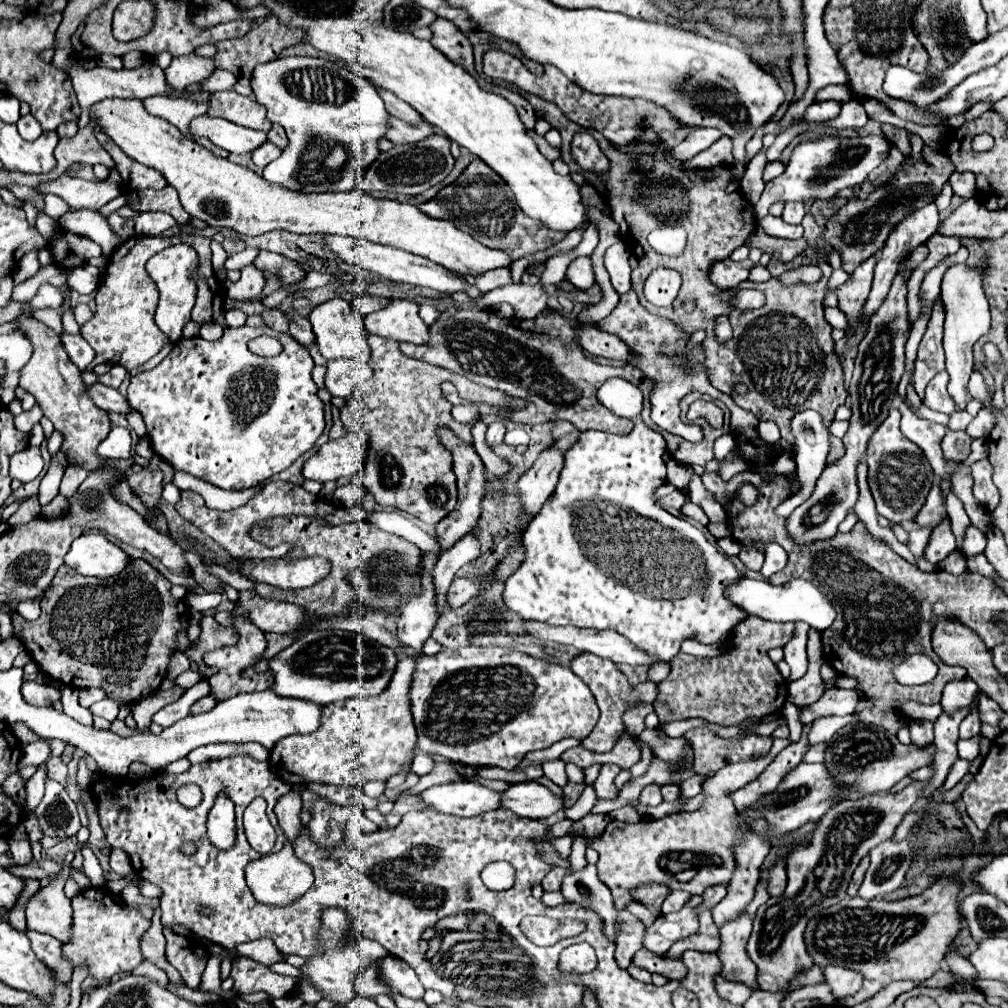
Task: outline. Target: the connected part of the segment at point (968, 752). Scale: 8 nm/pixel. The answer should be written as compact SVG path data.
M974 735L972 739L960 739L958 741L958 755L962 759L974 761L980 755L980 739L982 739L982 735Z

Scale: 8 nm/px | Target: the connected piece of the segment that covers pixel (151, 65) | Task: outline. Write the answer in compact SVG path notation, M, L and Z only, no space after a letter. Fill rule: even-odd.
M148 61L144 63L142 67L138 69L120 69L120 71L112 71L112 69L106 69L106 67L94 67L90 71L84 71L78 63L70 65L70 69L66 69L66 73L70 75L72 83L74 83L74 91L78 95L78 101L80 101L81 115L78 119L78 129L86 127L90 121L89 109L106 99L106 97L122 97L122 99L144 99L144 97L152 97L152 95L164 95L164 97L184 97L184 99L190 99L190 101L196 101L196 103L210 103L210 97L212 93L210 91L180 91L180 93L174 93L164 77L164 71L154 63L154 61Z

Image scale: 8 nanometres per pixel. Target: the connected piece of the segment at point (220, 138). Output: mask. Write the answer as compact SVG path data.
M208 113L194 117L188 125L188 135L194 137L206 137L216 147L226 149L228 153L252 153L256 147L260 147L266 141L264 131L254 131L248 127L240 127L236 123L230 123L222 117L210 117Z

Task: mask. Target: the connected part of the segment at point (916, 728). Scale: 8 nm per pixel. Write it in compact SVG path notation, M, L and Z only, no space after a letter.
M916 719L916 721L910 721L910 735L912 735L912 743L914 745L928 745L934 737L932 737L932 731L934 729L934 723L930 721L922 721L922 719Z

